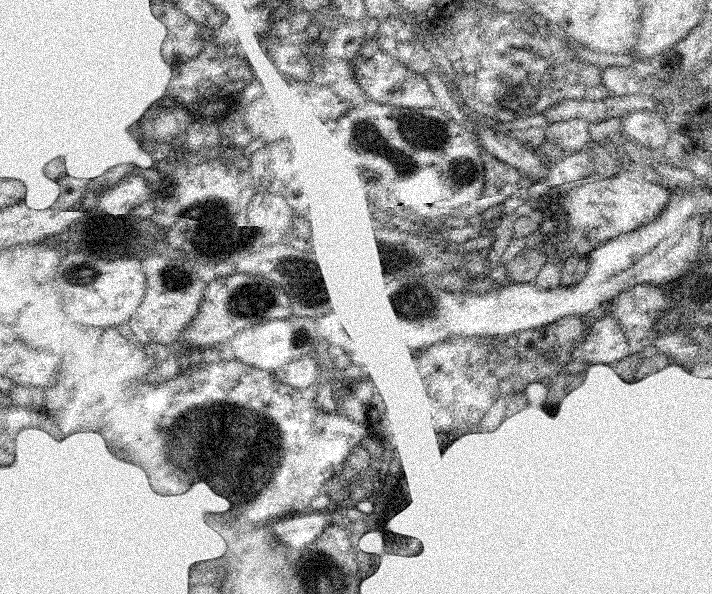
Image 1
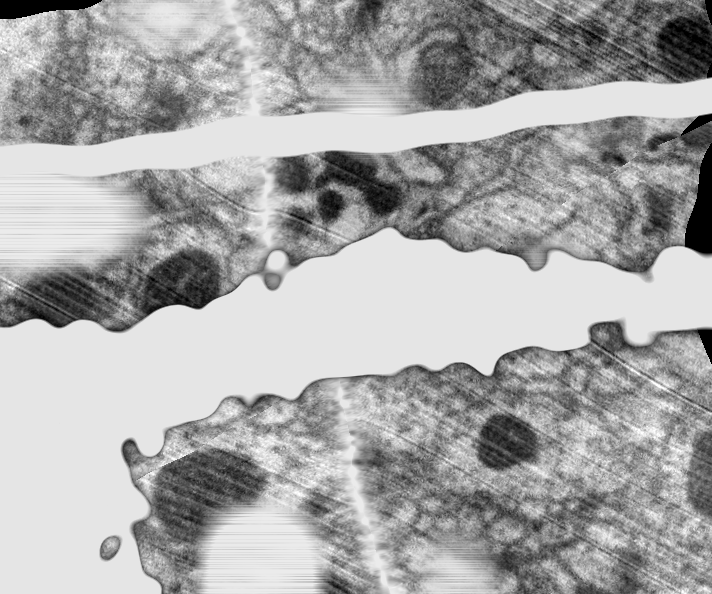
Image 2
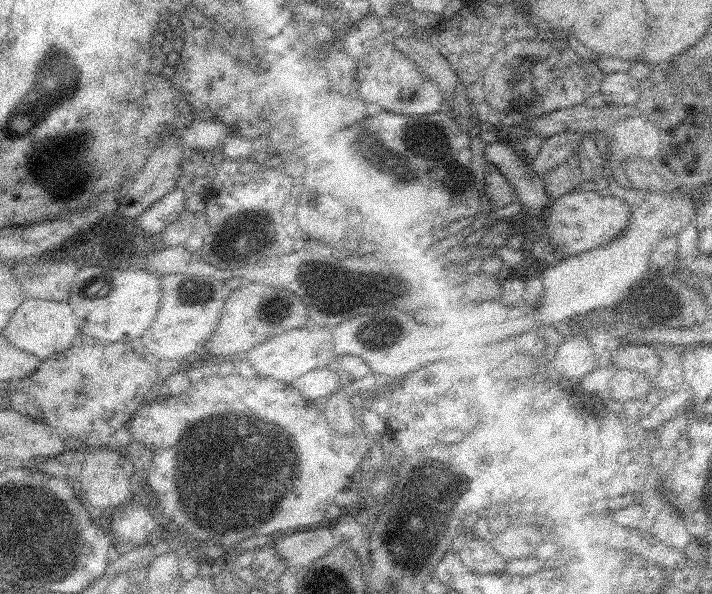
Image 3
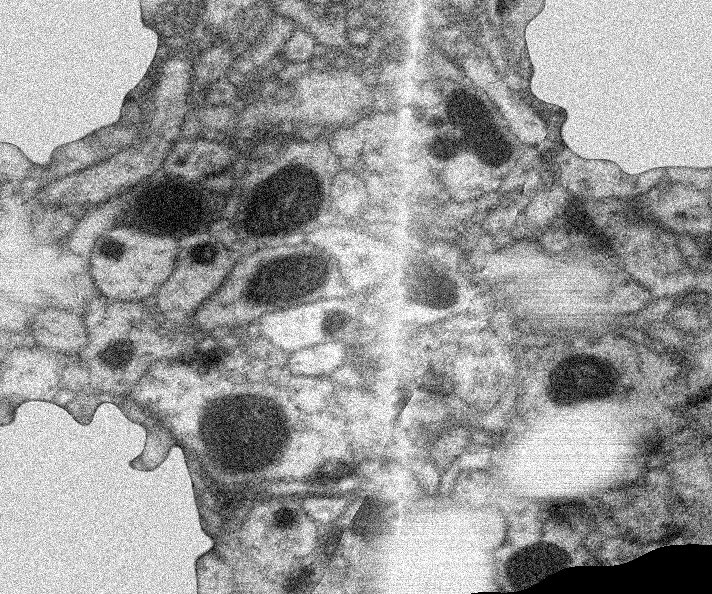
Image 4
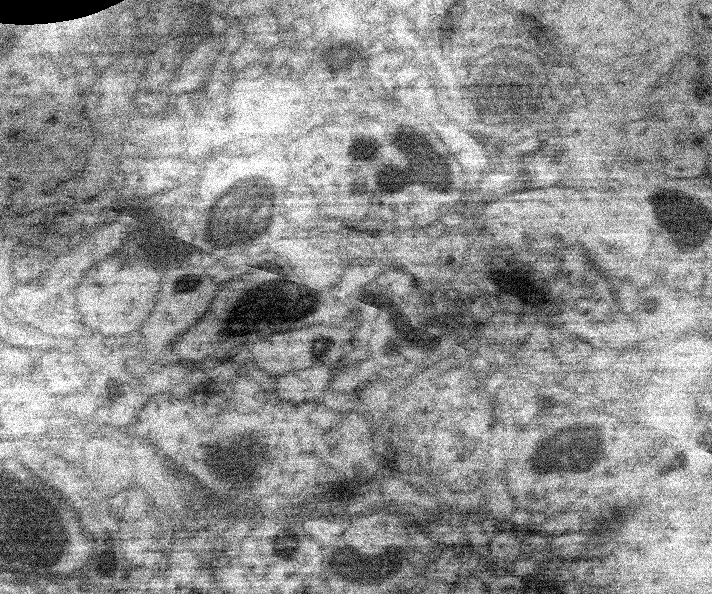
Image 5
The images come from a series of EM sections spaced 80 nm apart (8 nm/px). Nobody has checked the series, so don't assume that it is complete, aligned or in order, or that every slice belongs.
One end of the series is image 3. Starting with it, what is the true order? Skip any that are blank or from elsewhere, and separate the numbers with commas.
3, 1, 2, 4, 5

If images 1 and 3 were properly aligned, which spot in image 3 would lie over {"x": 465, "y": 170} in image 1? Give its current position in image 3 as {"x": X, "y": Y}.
{"x": 459, "y": 180}

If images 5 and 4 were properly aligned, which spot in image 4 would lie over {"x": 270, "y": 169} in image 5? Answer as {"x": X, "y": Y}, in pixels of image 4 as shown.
{"x": 320, "y": 156}

